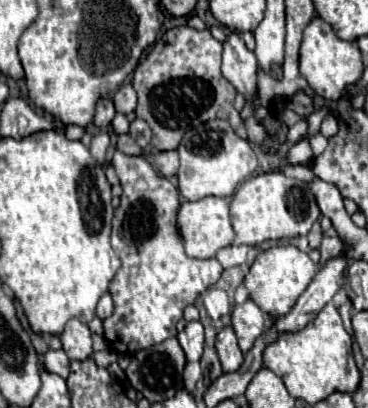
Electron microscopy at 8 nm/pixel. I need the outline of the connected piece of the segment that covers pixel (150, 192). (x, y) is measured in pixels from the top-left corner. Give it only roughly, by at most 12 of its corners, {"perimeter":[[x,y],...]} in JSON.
{"perimeter":[[118,150],[112,218],[122,266],[104,338],[128,356],[174,338],[216,284],[186,256],[180,196]]}

